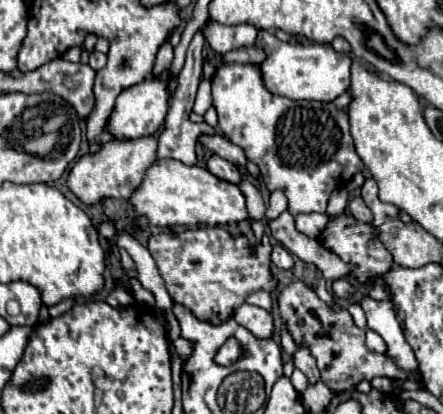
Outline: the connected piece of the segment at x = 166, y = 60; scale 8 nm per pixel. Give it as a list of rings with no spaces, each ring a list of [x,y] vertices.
[[[163,44],[157,52],[157,60],[155,60],[155,66],[153,66],[153,76],[155,78],[163,78],[163,74],[167,72],[169,64],[173,60],[173,48],[169,44]]]

